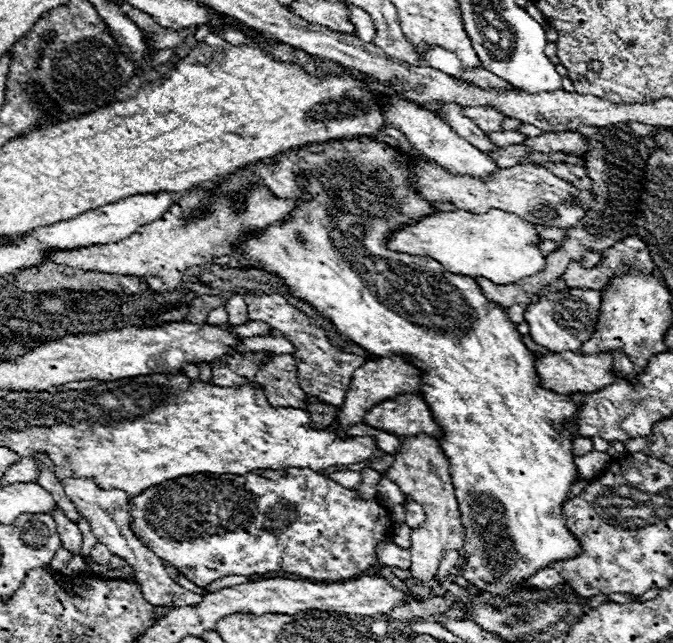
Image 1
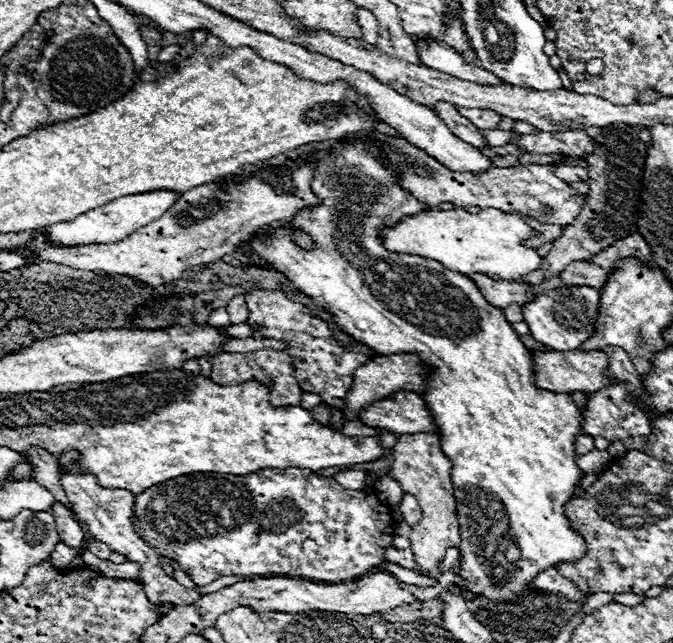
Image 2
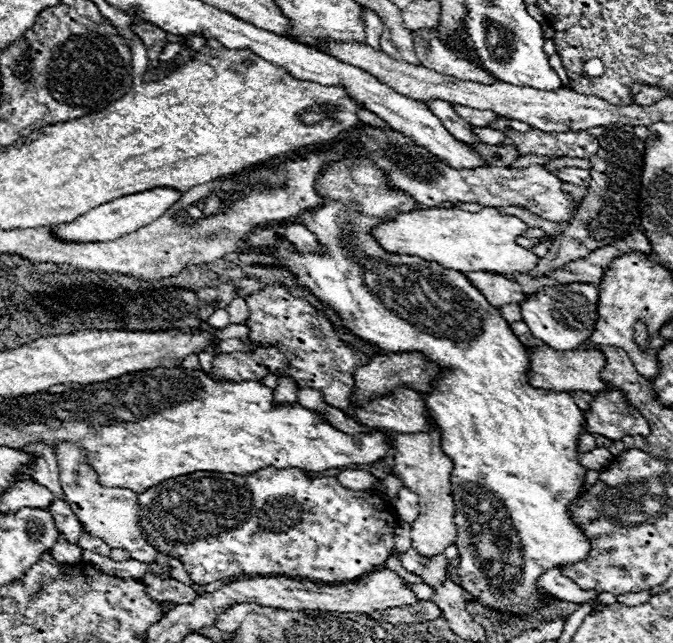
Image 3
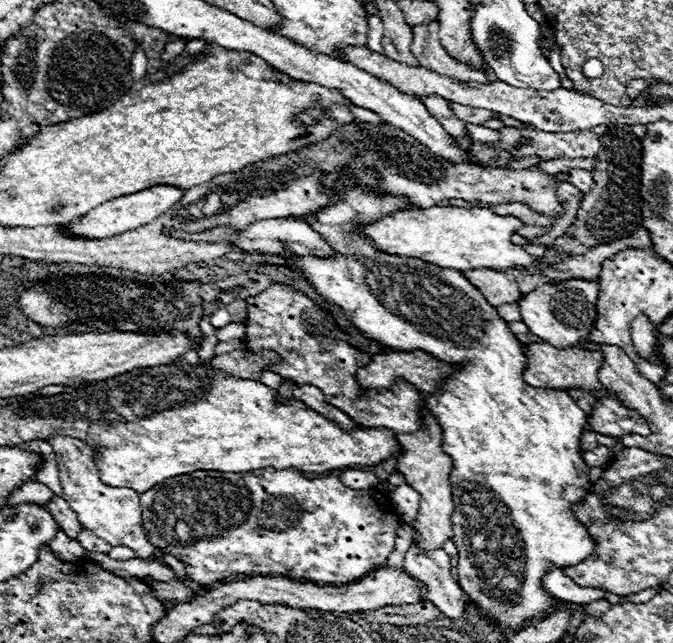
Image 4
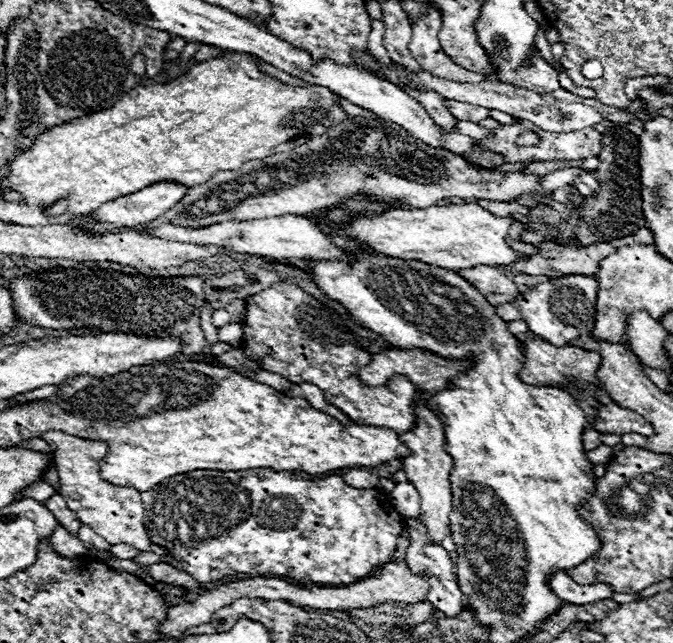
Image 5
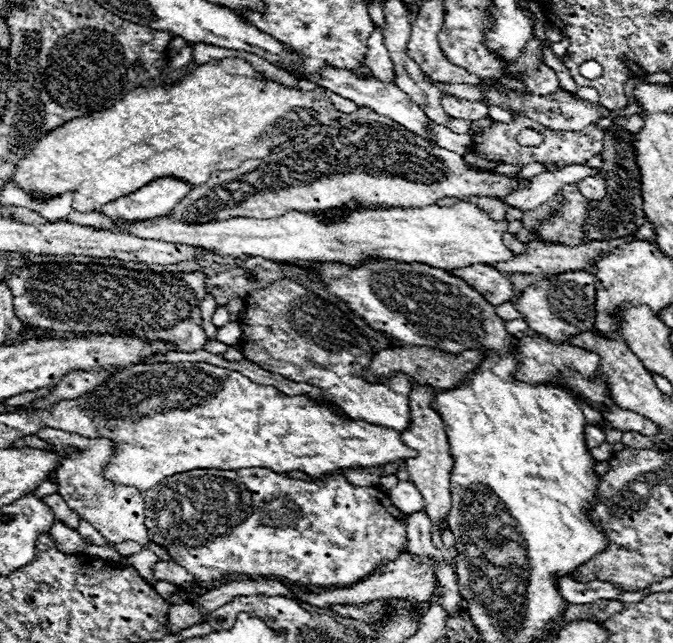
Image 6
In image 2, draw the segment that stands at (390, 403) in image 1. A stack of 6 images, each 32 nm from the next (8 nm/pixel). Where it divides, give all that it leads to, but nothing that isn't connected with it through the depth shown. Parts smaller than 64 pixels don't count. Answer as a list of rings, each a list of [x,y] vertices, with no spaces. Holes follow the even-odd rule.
[[[396,392],[386,400],[374,402],[360,414],[360,420],[390,434],[438,432],[424,398],[416,392]]]

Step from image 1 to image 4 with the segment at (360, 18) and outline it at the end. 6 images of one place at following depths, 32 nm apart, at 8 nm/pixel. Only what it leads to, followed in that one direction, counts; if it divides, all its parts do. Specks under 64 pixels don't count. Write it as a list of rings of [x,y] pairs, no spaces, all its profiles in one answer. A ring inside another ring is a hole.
[[[368,14],[368,48],[370,50],[380,50],[380,54],[384,54],[384,48],[380,44],[382,40],[382,34],[384,34],[384,26],[382,26],[382,20],[374,14]]]

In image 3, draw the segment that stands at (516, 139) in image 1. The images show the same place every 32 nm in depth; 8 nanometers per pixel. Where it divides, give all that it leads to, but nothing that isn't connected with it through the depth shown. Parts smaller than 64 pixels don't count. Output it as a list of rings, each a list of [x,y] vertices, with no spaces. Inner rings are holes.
[[[474,128],[474,132],[484,144],[490,144],[490,146],[500,146],[506,138],[502,130],[494,130],[494,128]]]

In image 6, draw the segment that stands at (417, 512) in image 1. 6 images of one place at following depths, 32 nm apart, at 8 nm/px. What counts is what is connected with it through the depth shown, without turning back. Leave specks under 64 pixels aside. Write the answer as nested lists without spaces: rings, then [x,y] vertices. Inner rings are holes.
[[[398,482],[388,492],[388,496],[398,506],[398,510],[402,510],[406,516],[410,516],[422,508],[422,494],[418,492],[418,488],[412,482]]]

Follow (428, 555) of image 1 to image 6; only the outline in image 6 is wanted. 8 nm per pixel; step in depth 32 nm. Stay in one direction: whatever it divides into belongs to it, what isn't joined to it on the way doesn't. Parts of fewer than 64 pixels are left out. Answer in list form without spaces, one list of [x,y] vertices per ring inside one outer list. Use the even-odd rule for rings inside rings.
[[[414,384],[412,396],[410,396],[410,426],[406,428],[406,432],[402,432],[402,442],[410,448],[414,448],[418,452],[416,458],[408,458],[404,462],[410,482],[414,482],[424,498],[422,508],[426,510],[428,518],[432,524],[440,522],[440,518],[446,518],[450,508],[452,508],[452,494],[450,494],[450,472],[452,472],[452,458],[448,454],[448,440],[446,440],[446,432],[442,426],[442,418],[438,416],[436,410],[430,408],[432,398],[438,394],[436,390],[424,388]]]

